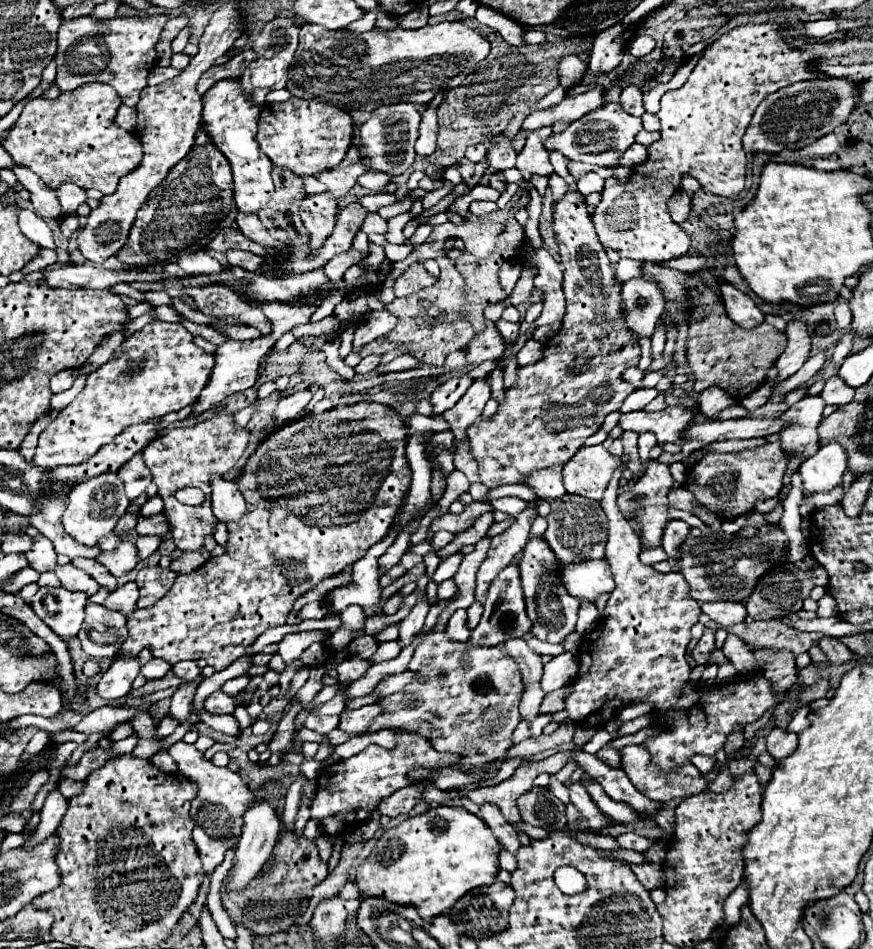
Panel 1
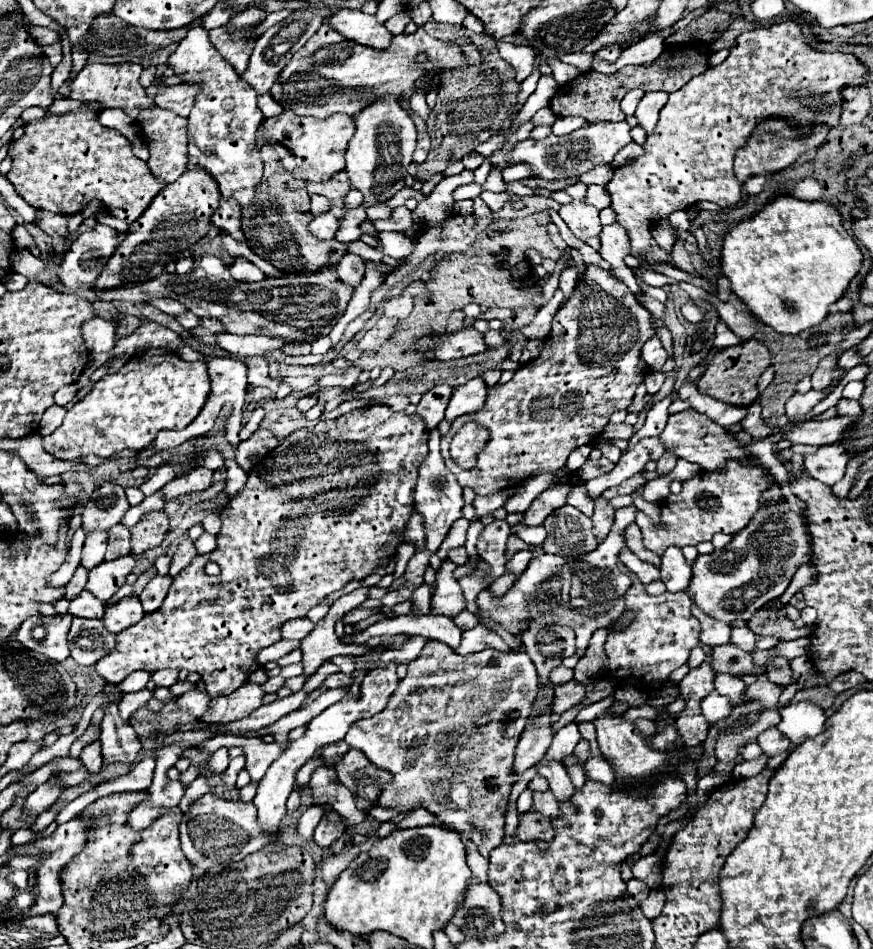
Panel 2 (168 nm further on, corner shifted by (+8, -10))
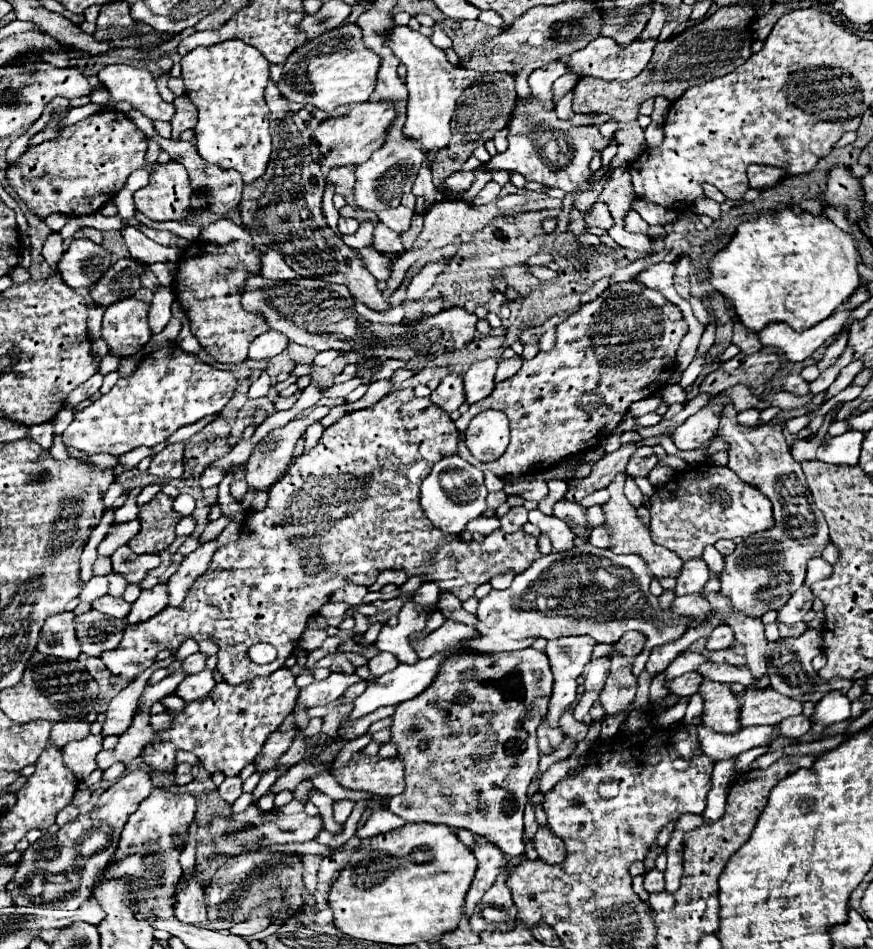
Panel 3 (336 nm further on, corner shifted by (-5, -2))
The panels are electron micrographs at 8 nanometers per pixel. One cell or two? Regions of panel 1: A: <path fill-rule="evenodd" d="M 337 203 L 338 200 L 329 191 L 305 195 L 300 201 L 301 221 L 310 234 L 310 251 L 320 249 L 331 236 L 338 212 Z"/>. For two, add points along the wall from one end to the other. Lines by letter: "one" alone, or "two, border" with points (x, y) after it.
A: one

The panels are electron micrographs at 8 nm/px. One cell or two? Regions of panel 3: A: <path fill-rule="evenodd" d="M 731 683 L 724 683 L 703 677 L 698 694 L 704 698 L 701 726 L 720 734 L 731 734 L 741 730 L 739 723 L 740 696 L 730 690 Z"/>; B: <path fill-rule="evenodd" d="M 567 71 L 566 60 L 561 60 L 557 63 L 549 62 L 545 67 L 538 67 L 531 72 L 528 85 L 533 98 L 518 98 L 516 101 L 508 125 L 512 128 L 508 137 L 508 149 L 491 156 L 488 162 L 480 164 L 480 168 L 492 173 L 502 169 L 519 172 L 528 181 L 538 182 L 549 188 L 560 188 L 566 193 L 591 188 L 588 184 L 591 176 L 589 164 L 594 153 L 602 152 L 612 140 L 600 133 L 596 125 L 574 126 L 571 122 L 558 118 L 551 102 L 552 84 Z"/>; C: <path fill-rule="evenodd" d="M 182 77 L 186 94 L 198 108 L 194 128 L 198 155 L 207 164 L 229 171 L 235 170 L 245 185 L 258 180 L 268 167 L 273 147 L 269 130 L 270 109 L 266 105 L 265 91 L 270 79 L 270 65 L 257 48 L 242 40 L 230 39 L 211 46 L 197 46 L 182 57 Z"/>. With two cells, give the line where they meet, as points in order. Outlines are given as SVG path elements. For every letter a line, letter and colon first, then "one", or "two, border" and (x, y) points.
A: one
B: one
C: one

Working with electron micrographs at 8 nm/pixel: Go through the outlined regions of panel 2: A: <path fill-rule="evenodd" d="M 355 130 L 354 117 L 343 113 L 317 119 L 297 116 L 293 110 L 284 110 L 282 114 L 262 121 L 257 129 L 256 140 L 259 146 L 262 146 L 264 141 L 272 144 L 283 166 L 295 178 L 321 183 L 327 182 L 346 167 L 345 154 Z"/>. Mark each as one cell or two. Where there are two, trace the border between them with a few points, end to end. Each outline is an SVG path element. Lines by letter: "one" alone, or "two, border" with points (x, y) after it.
A: one

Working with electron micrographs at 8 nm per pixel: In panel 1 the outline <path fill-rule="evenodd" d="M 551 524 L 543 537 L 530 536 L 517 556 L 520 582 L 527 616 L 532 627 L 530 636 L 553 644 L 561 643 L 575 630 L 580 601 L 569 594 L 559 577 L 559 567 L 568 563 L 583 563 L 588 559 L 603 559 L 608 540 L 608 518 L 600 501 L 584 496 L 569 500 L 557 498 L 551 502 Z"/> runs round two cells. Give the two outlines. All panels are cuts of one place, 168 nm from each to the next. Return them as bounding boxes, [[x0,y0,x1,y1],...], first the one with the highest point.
[[542,496,608,563],[517,536,580,644]]

